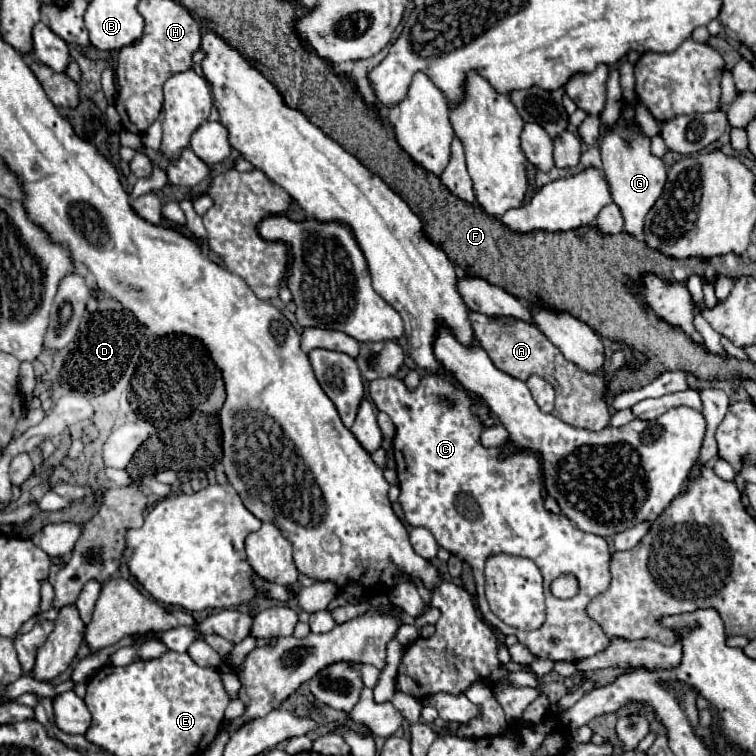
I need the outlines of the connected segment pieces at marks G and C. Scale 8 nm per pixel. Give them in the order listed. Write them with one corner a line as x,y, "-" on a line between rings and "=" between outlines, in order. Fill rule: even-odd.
621,119
613,131
603,135
603,141
599,145
601,157
603,157
603,173
605,173
607,185
611,189
611,199
615,205
619,205
619,209
623,213
623,221
625,221
623,231
635,239
643,237
645,215
649,213
649,209
661,195
665,179
667,179
663,161
659,157
651,155
649,145
651,145
651,141
647,137
643,137
643,133
637,125
631,125
631,131
629,131
=
423,375
421,383
415,391
409,391
405,387
405,383
399,381
397,377
377,379
377,381
369,383
369,395
375,401
377,409
385,411
397,427
397,435
393,439
393,451
395,451
395,461
397,461
399,489
401,489
399,505
403,509
407,525
429,529
439,547
447,549
451,555
455,555
457,559
467,561
471,565
475,585
477,585
477,605
479,605
481,615
495,629
499,629
503,635
515,635
519,639
519,643
523,643
535,657
541,657
541,659
577,663
581,659
587,659
587,657
597,655
599,651
607,649
609,637
585,613
585,607
595,595
603,593
611,583
609,545
603,537
579,531
565,515
555,515
555,513
545,511
541,463
539,463
537,455
531,451
517,451
509,457
503,457
499,447
489,447
489,449
481,447
479,435
481,435
481,431
485,431
485,427
479,423
479,419
475,415
471,415
469,395
439,375
437,377
-
441,399
453,399
455,405
449,407
449,405
441,403
-
497,553
527,557
539,567
539,571
545,579
543,587
545,587
545,599
547,599
547,621
537,631
521,631
521,629
509,627
491,613
487,599
485,599
485,591
483,591
483,583
485,583
483,569
485,569
485,561
-
563,573
571,573
579,579
577,597
571,597
565,601
553,597
549,591
551,581

